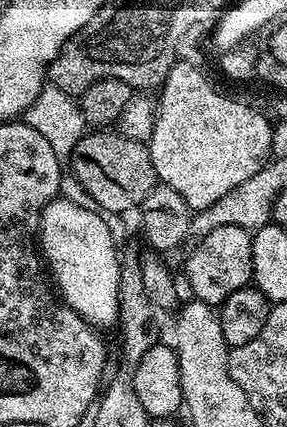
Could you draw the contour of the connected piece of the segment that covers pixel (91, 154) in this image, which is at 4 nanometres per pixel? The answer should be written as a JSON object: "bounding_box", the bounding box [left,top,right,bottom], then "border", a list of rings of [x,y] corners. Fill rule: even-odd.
{"bounding_box":[69,128,158,215],"border":[[[110,128],[86,132],[70,154],[69,165],[72,175],[87,190],[95,207],[107,215],[122,214],[133,206],[134,209],[141,207],[144,196],[148,196],[148,192],[152,192],[158,182],[152,168],[149,145],[132,140]]]}

